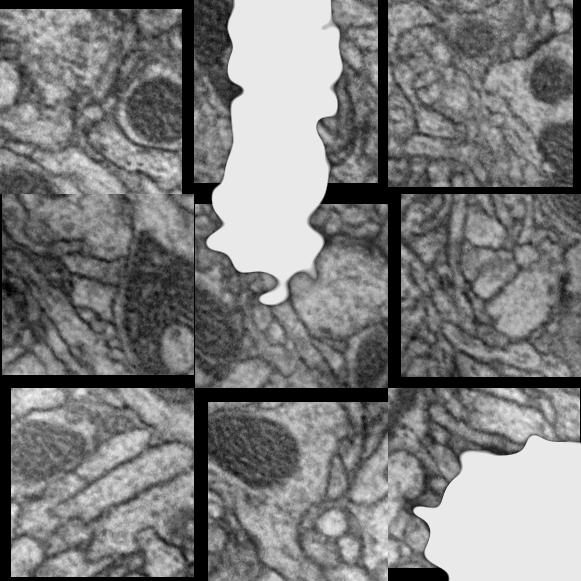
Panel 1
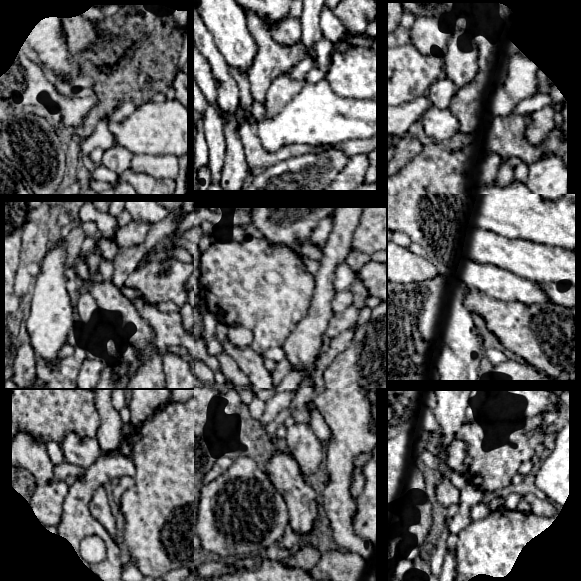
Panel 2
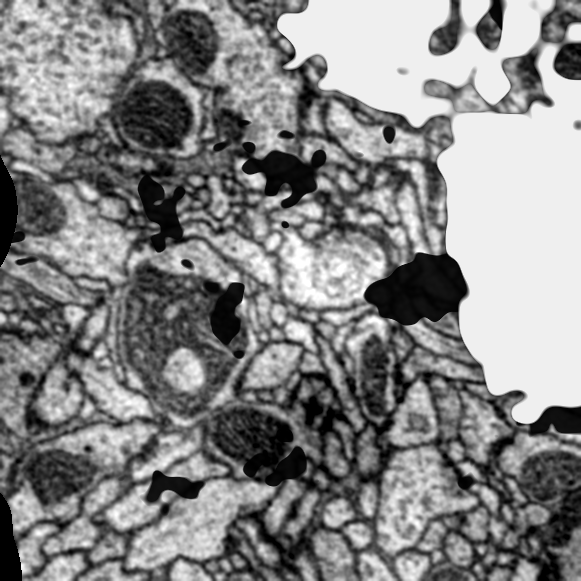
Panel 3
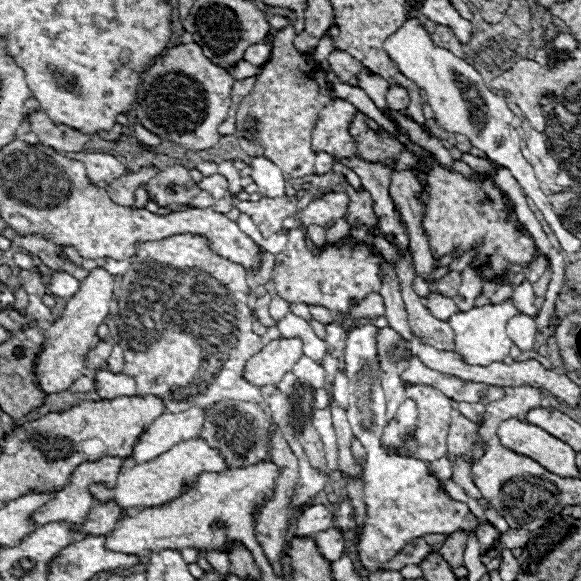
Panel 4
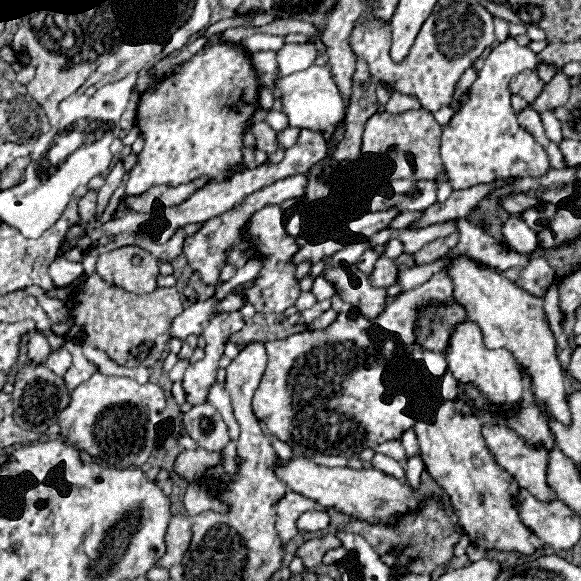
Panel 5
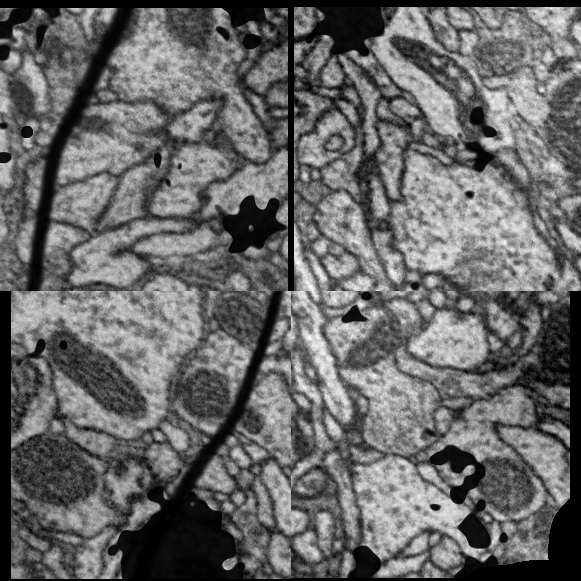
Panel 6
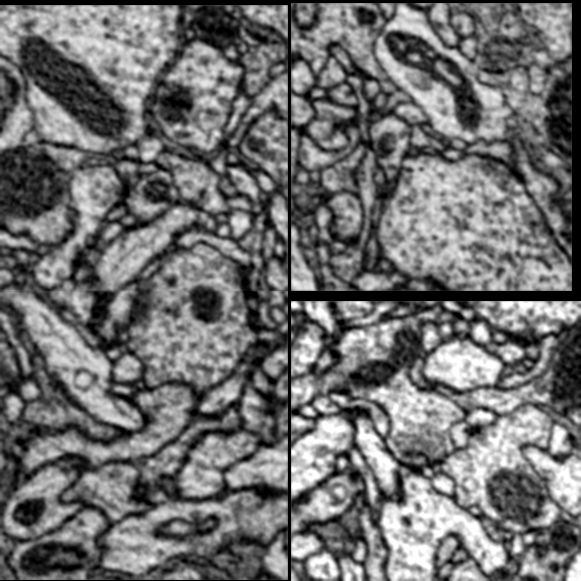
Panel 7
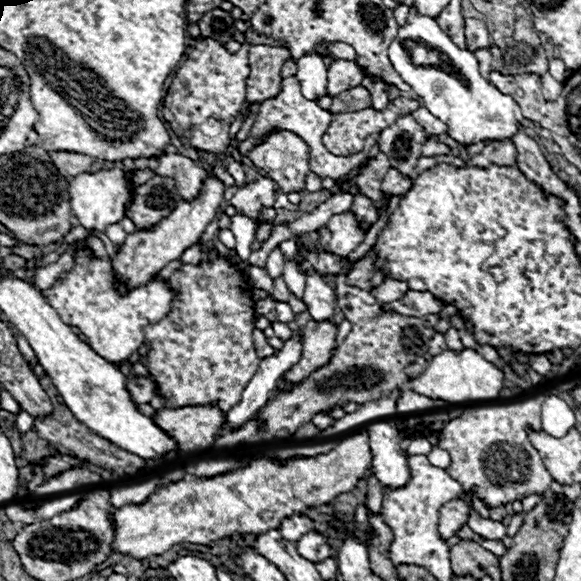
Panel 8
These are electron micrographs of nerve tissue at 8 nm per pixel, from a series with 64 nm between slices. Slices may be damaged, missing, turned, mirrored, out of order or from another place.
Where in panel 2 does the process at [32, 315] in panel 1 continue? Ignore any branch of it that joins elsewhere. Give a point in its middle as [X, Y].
[457, 450]

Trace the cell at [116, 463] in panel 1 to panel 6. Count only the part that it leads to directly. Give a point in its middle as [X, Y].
[188, 127]

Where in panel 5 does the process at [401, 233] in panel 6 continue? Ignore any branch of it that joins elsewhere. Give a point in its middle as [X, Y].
[191, 126]

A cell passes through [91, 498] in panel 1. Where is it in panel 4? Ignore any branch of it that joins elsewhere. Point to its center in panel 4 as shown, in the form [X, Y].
[156, 482]

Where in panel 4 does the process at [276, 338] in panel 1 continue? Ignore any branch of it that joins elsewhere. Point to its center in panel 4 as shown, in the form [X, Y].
[279, 308]

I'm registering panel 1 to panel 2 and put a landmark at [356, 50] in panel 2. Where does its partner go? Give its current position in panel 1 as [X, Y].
[417, 490]

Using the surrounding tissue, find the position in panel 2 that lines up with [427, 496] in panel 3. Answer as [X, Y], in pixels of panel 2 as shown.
[370, 56]

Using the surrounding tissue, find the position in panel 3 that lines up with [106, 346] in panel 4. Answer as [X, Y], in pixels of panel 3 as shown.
[113, 364]

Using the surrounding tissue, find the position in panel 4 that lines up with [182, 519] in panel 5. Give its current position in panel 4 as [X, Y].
[80, 150]

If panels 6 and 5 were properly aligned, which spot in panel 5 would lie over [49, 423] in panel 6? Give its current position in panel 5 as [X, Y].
[171, 577]

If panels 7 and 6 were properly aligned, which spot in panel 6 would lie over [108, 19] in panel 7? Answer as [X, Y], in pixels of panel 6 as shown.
[133, 306]

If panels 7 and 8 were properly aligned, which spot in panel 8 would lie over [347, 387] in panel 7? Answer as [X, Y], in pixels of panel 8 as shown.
[351, 389]

